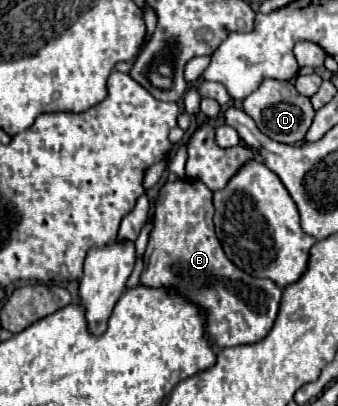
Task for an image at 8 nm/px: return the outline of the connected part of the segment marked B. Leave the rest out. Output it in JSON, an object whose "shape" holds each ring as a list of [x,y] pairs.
{"shape":[[[183,178],[175,182],[165,182],[161,186],[153,208],[153,230],[149,232],[149,244],[143,254],[145,268],[141,274],[141,286],[175,290],[179,296],[187,298],[187,302],[195,304],[205,318],[205,338],[213,348],[253,344],[269,334],[279,310],[283,290],[267,278],[253,278],[237,266],[233,268],[233,262],[225,256],[215,236],[213,212],[213,192],[203,182]]]}

